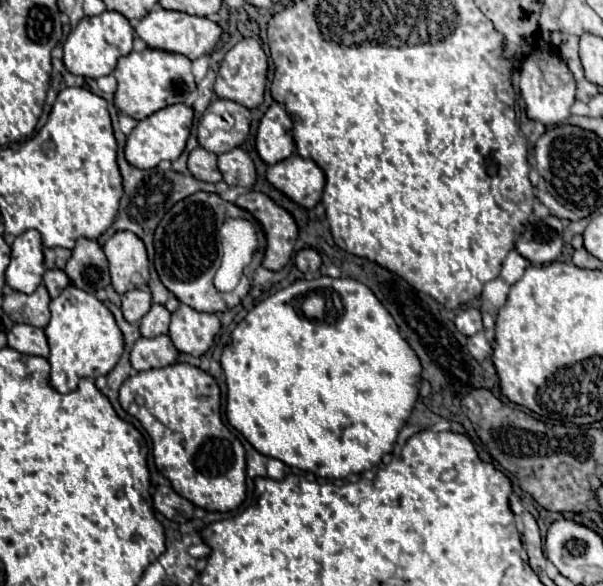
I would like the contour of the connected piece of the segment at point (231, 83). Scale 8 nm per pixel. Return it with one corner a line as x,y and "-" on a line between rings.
241,39
223,59
217,81
215,81
215,93
221,99
235,101
247,109
255,109
263,103
263,93
267,85
267,57
261,45
255,39

